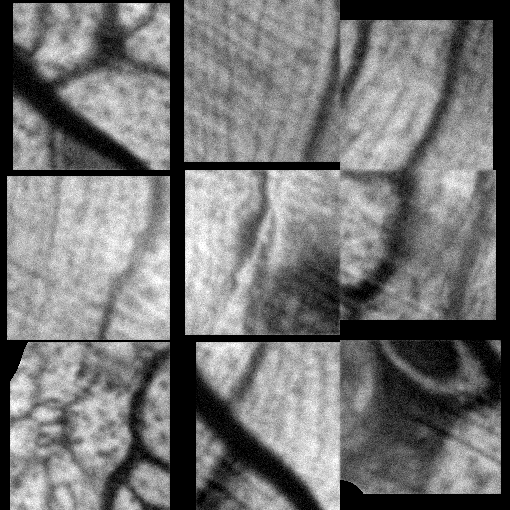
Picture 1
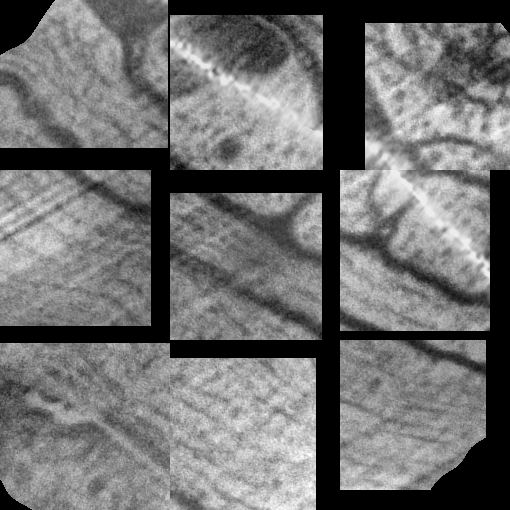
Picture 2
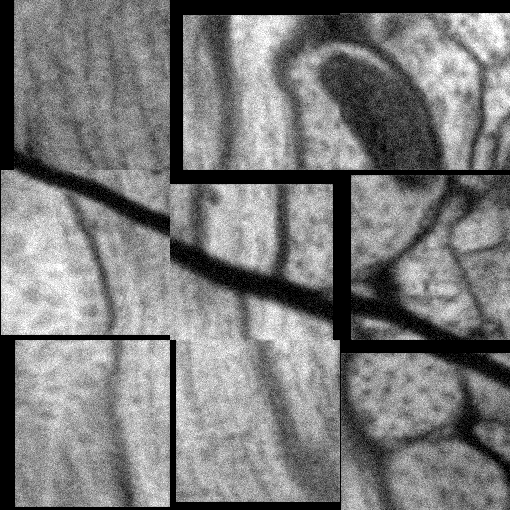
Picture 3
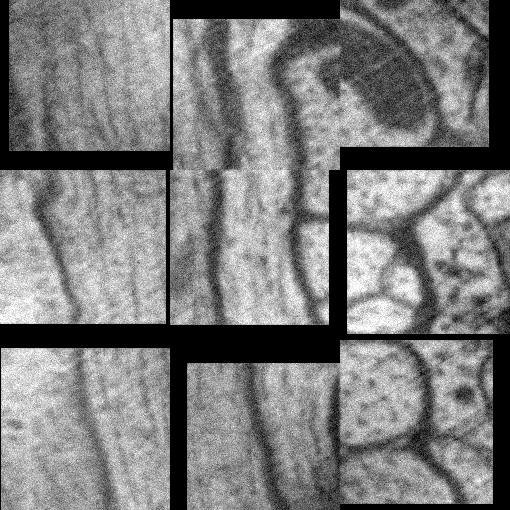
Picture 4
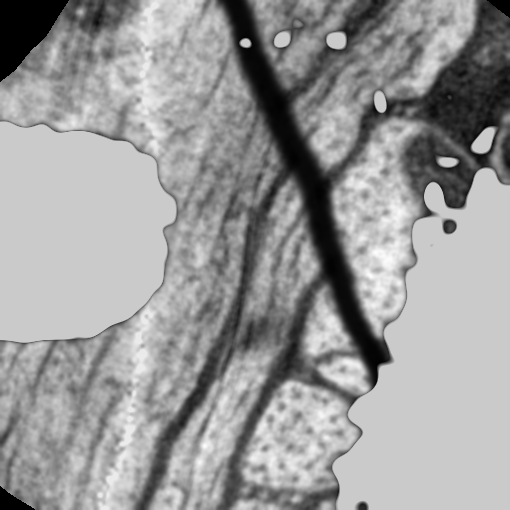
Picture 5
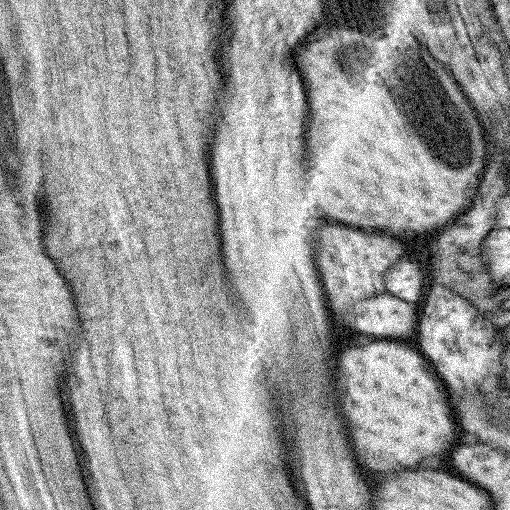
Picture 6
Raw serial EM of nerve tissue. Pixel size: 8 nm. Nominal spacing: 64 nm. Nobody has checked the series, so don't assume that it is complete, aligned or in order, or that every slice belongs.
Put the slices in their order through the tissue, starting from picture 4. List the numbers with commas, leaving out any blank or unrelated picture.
4, 3, 1, 6, 5, 2

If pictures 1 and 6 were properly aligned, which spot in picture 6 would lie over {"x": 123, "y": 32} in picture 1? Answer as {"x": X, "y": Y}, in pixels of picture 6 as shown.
{"x": 405, "y": 258}

